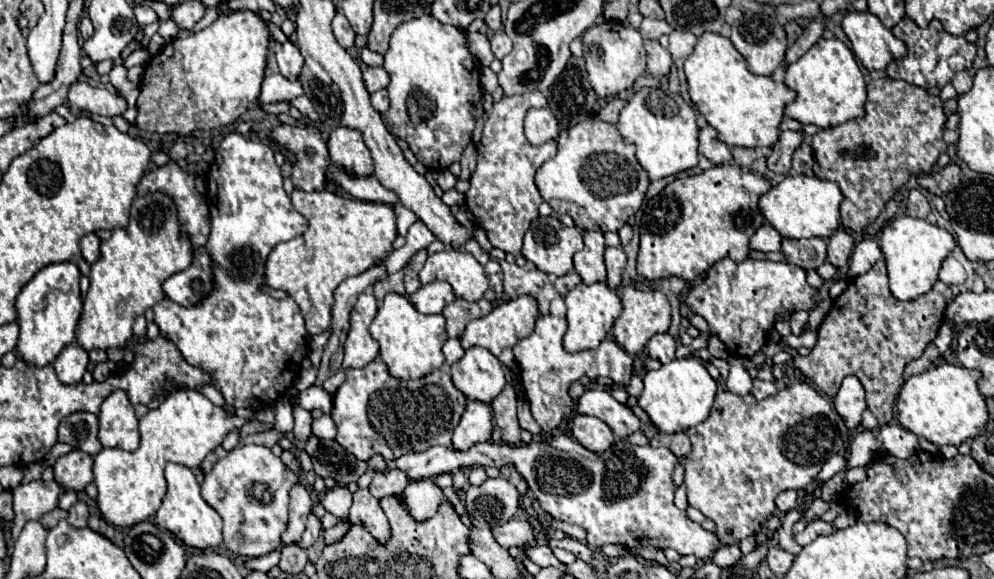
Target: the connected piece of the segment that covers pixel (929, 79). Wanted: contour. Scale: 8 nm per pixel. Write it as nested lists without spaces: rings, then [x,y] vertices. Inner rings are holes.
[[[902,17],[900,23],[892,29],[898,39],[904,41],[906,45],[906,57],[904,59],[894,59],[886,67],[886,77],[890,79],[902,79],[906,83],[918,85],[922,89],[928,87],[938,87],[942,89],[946,83],[952,81],[952,77],[958,71],[970,69],[972,61],[976,57],[976,43],[970,43],[964,35],[950,35],[944,31],[940,21],[932,21],[928,27],[920,29],[910,17]]]

